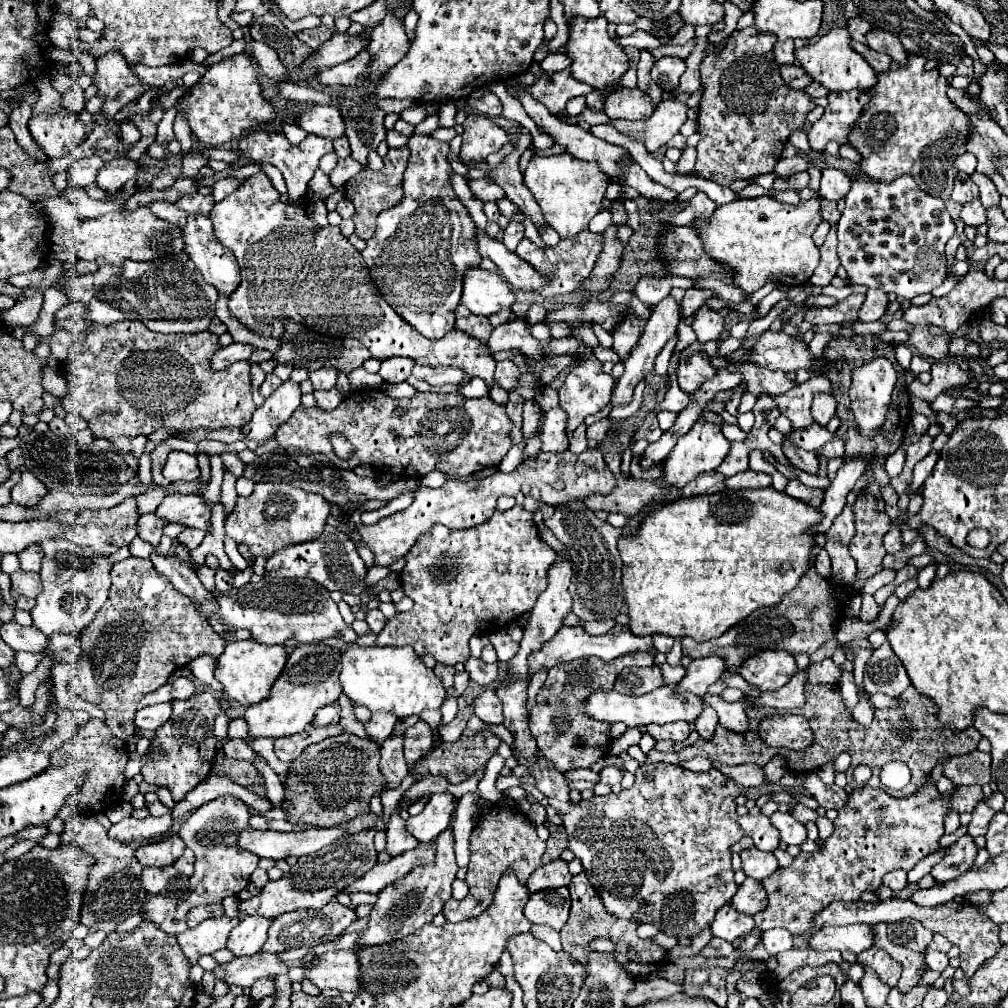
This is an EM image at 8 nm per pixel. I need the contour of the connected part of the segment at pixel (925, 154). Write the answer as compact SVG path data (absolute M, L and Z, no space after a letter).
M911 55L911 61L905 67L891 65L891 71L879 73L879 83L871 91L871 101L863 107L857 125L853 125L849 133L849 145L863 157L857 163L857 173L881 181L891 183L901 175L901 171L909 171L919 187L925 187L933 197L941 197L947 205L947 211L955 223L955 235L947 243L949 263L955 261L955 251L961 245L959 235L963 233L963 221L959 217L961 203L951 199L953 181L955 181L955 155L965 153L963 141L967 141L967 121L963 121L963 113L955 109L949 113L949 97L947 97L947 81L939 75L937 69L925 71L925 59Z

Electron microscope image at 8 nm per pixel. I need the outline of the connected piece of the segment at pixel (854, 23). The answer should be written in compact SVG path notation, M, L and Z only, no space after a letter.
M857 17L857 19L851 19L851 21L849 21L847 29L849 29L853 41L865 43L865 33L869 33L873 27L871 27L871 23L867 23L865 19L859 19L859 17Z

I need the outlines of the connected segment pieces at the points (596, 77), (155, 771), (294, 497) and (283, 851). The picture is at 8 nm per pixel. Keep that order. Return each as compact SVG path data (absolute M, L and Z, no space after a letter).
M575 17L569 25L569 41L567 41L567 55L573 59L571 71L573 77L591 85L593 89L601 91L601 93L613 93L617 89L621 89L619 79L627 73L629 69L629 57L625 55L623 47L617 45L615 41L611 41L611 37L607 35L607 21L603 17L597 19L583 19L583 17Z
M213 691L195 693L187 701L173 701L171 719L157 729L157 737L151 743L151 749L155 747L163 749L163 759L157 763L143 765L141 769L143 779L155 787L167 787L175 803L185 799L185 793L191 791L201 781L205 781L215 765L217 739L213 737L213 721L219 713L221 713L219 697Z
M257 483L251 497L237 499L233 515L225 523L229 537L235 537L237 543L245 541L251 555L265 555L279 551L281 547L295 545L299 541L311 541L323 533L325 515L329 515L329 503L315 493L295 489L283 483Z
M367 813L367 817L361 817L361 819L355 819L351 821L351 825L339 825L339 829L331 827L331 829L305 829L305 831L271 831L271 829L253 829L251 825L247 825L241 833L239 833L239 847L249 851L249 853L255 853L257 857L267 857L267 859L285 859L289 855L295 855L295 857L301 857L301 855L311 855L319 849L323 849L325 845L331 845L333 841L337 841L339 837L343 835L353 835L353 833L359 833L363 829L371 829L375 827L375 815L373 813Z

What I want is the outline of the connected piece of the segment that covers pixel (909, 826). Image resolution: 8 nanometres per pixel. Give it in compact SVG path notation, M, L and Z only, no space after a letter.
M929 777L919 793L903 799L891 797L883 789L873 789L869 785L855 789L839 809L835 831L823 841L821 851L813 855L801 853L791 867L777 869L761 881L767 891L769 907L753 917L755 925L761 931L783 927L793 937L809 935L815 925L813 917L829 903L857 901L863 891L875 891L885 873L895 869L911 871L923 857L939 851L945 813L949 809L957 813L973 811L979 799L983 799L981 787L969 785L967 789L955 789L955 795L947 801L939 795L937 787L929 783Z

